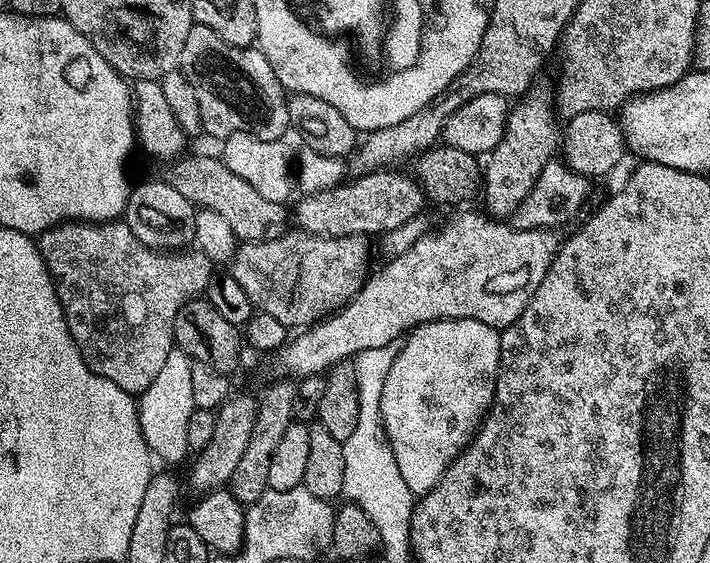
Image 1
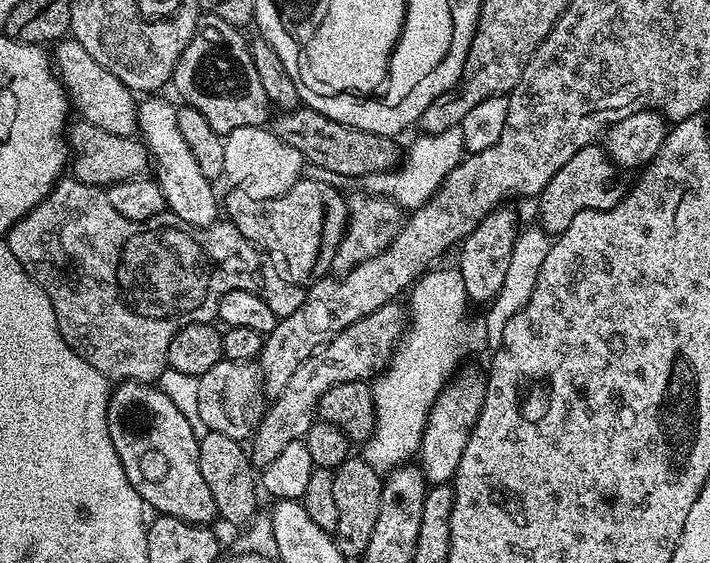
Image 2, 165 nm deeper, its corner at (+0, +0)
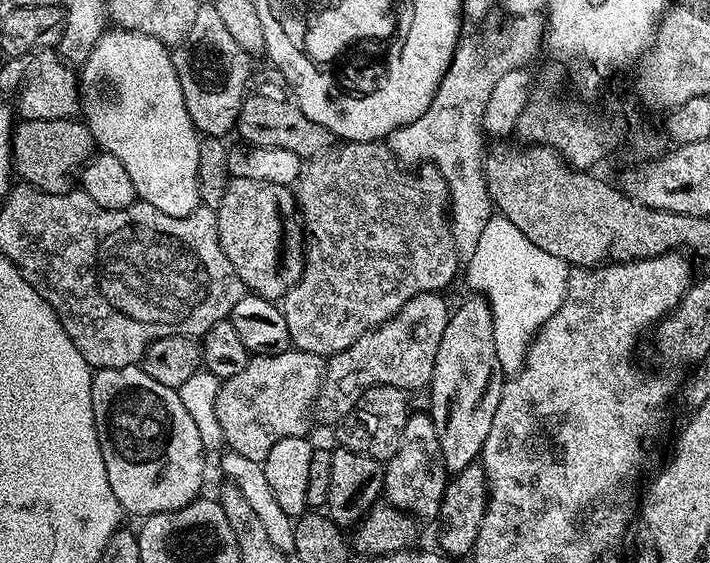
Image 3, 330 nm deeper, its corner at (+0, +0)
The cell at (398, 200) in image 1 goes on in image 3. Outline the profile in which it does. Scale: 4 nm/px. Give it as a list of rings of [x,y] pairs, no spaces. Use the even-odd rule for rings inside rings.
[[[233,176],[226,186],[226,194],[222,194],[222,202],[214,211],[216,237],[220,240],[226,258],[230,258],[230,266],[234,266],[238,278],[242,278],[245,289],[263,300],[283,301],[285,294],[300,281],[304,273],[302,249],[306,244],[306,233],[298,219],[295,191],[289,185]]]

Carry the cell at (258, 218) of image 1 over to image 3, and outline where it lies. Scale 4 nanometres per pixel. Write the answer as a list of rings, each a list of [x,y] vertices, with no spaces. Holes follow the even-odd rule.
[[[79,119],[26,120],[15,125],[12,134],[12,166],[15,175],[25,184],[32,185],[46,194],[66,194],[77,187],[81,172],[94,155],[94,141],[87,124]]]

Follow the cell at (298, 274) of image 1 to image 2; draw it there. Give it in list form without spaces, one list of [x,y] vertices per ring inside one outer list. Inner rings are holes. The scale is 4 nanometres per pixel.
[[[64,178],[57,182],[52,188],[52,193],[42,198],[42,202],[34,206],[34,210],[30,210],[8,231],[6,243],[10,246],[10,254],[14,254],[14,258],[18,258],[18,262],[24,268],[24,273],[50,298],[50,306],[54,306],[54,314],[58,317],[58,326],[65,342],[75,350],[78,356],[90,362],[94,370],[98,370],[112,382],[137,380],[139,384],[152,384],[159,381],[161,374],[168,368],[168,351],[174,334],[178,334],[178,330],[182,330],[187,324],[213,323],[218,317],[218,302],[222,302],[222,298],[230,290],[246,290],[250,294],[258,294],[258,298],[262,298],[266,306],[274,310],[277,318],[294,314],[294,310],[298,310],[302,299],[301,285],[288,283],[287,279],[280,274],[268,276],[269,257],[256,245],[251,244],[226,218],[217,219],[215,224],[205,228],[190,226],[167,210],[148,220],[122,218],[122,214],[118,214],[118,210],[110,206],[108,193],[101,185],[84,184],[75,178]]]

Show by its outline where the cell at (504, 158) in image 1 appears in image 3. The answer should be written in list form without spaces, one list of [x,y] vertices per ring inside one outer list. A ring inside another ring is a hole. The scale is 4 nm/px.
[[[479,294],[469,295],[469,300],[464,300],[460,305],[451,309],[448,321],[446,322],[446,330],[442,333],[442,342],[438,342],[438,354],[434,354],[434,370],[432,371],[432,380],[428,383],[426,395],[428,395],[427,411],[430,413],[434,422],[434,430],[438,430],[438,446],[442,446],[442,462],[449,473],[455,474],[466,470],[466,466],[477,463],[480,458],[480,452],[484,449],[486,442],[486,434],[490,434],[490,425],[494,422],[494,414],[498,410],[498,401],[502,399],[502,390],[504,389],[504,381],[506,373],[502,370],[502,366],[498,362],[498,354],[494,350],[494,318],[492,317],[492,308],[487,300]]]

